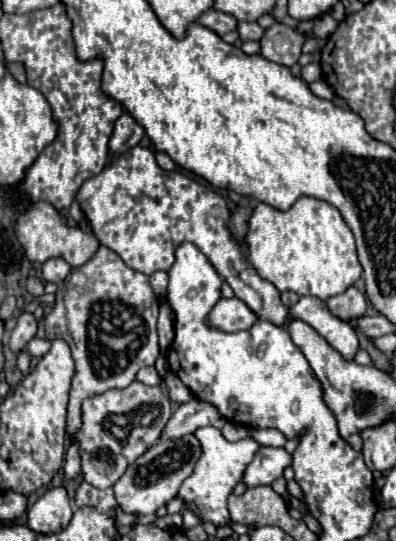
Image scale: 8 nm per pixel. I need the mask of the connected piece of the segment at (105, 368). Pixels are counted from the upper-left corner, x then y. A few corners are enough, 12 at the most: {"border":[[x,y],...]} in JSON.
{"border":[[104,246],[58,286],[48,340],[84,398],[160,356],[148,276]]}

